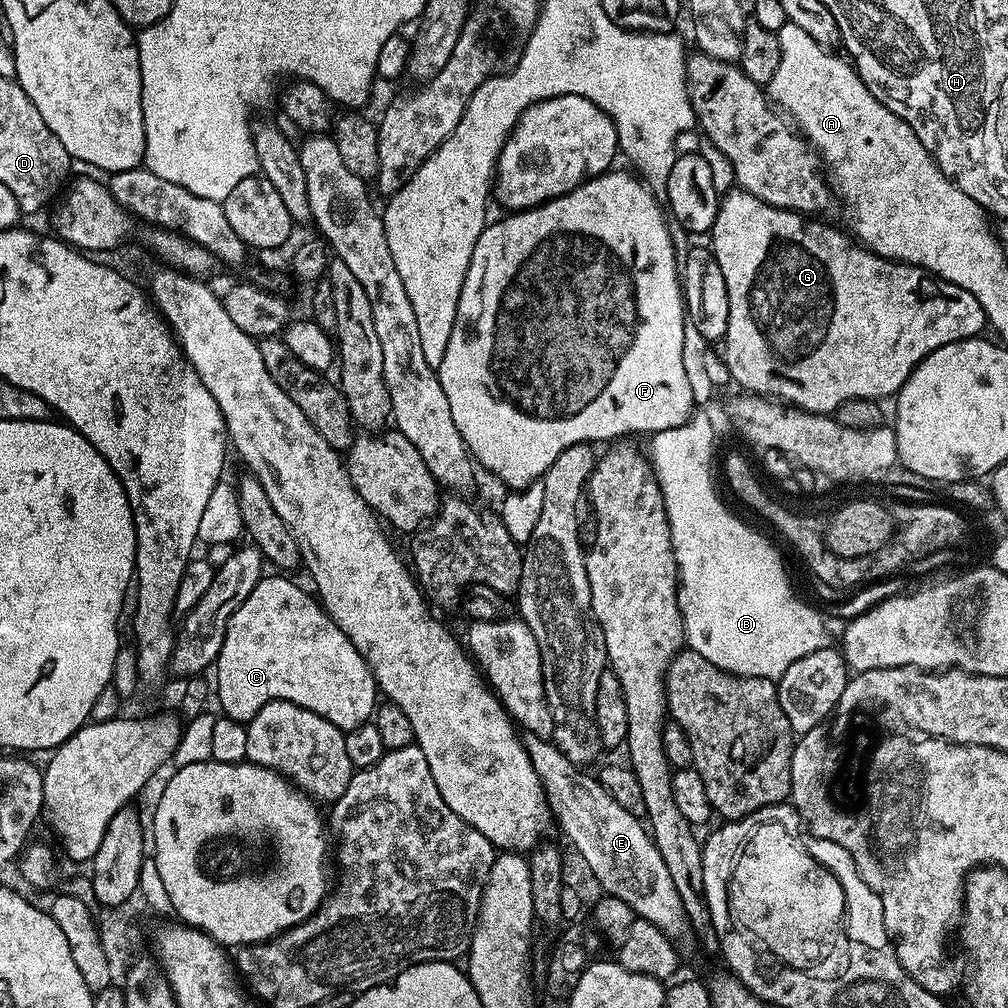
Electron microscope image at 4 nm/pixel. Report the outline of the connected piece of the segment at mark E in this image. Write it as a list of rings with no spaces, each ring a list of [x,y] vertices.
[[[525,735],[523,741],[534,770],[538,770],[558,828],[560,824],[577,854],[584,859],[585,866],[592,871],[593,878],[604,887],[603,891],[626,902],[633,917],[658,926],[658,930],[677,945],[691,945],[694,937],[682,898],[678,898],[670,870],[666,870],[666,862],[662,862],[662,854],[658,854],[658,846],[652,841],[645,821],[618,806],[599,779],[588,773],[591,771],[570,762],[551,739]]]

